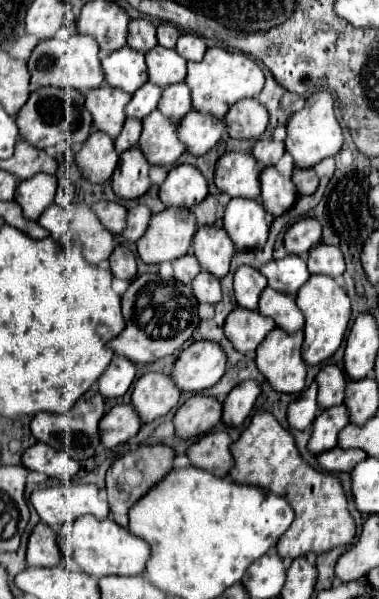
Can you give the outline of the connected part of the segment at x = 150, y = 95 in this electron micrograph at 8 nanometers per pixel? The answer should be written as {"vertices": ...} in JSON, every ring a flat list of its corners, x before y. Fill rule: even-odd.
{"vertices":[[146,82,144,86,140,86,136,90,136,94,132,96,132,100,128,102,126,114,130,118,138,118,138,120,146,118,156,108,156,104,160,100,160,94,162,94,162,88,154,86,152,82]]}

